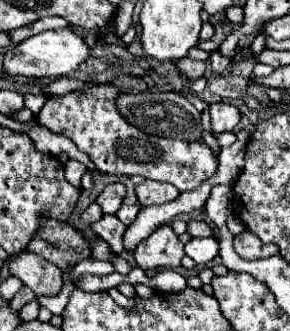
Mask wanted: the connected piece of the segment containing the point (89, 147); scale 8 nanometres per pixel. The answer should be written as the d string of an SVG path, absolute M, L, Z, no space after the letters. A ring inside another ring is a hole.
M113 83L93 85L85 91L73 91L67 95L49 97L35 121L47 127L51 133L69 137L79 151L87 153L91 161L103 173L113 175L139 175L143 179L173 183L179 191L197 189L217 169L217 159L205 143L187 143L181 139L163 139L147 135L131 125L117 109L119 87Z

